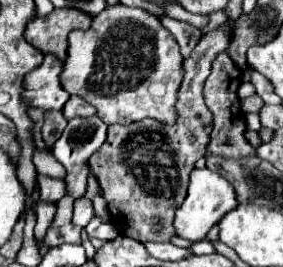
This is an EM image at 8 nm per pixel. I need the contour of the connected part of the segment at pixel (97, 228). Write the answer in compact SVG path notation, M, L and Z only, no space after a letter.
M93 217L93 219L89 221L89 225L85 227L85 231L87 231L89 237L97 237L97 239L101 239L101 241L113 241L113 239L119 235L119 233L113 229L113 225L101 223L99 217Z

